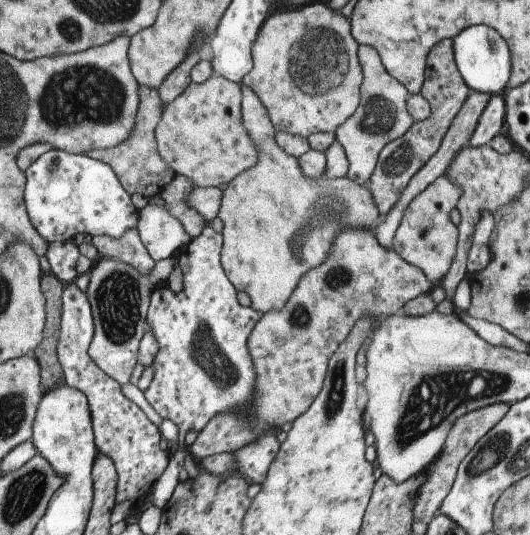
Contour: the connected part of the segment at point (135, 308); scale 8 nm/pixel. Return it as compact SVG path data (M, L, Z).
M103 258L97 260L89 271L87 294L94 323L94 334L88 349L91 359L109 377L120 385L131 381L138 361L140 341L147 330L146 315L150 304L150 293L155 285L165 284L173 269L171 258L155 262L148 274L140 274L131 265Z

